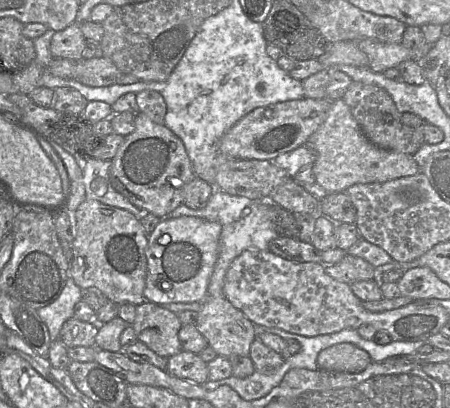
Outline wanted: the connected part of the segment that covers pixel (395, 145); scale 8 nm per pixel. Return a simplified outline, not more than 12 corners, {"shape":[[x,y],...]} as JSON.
{"shape":[[352,81],[342,99],[367,139],[414,155],[412,128],[383,88]]}

